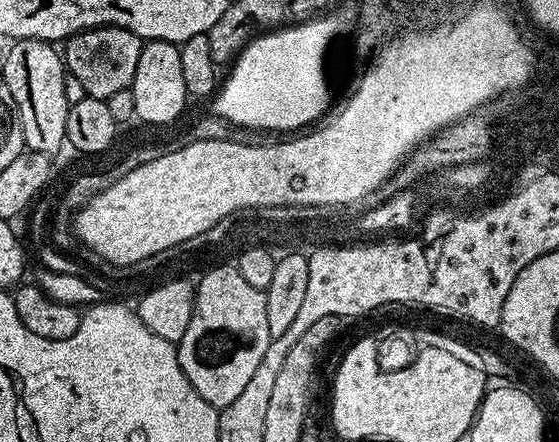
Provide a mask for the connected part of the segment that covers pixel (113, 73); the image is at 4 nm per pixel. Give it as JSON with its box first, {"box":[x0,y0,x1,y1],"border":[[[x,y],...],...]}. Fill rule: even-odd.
{"box":[62,27,141,101],"border":[[[92,27],[68,38],[62,47],[62,58],[67,74],[82,81],[82,89],[89,97],[107,101],[114,93],[131,88],[141,46],[139,37],[121,27]]]}

